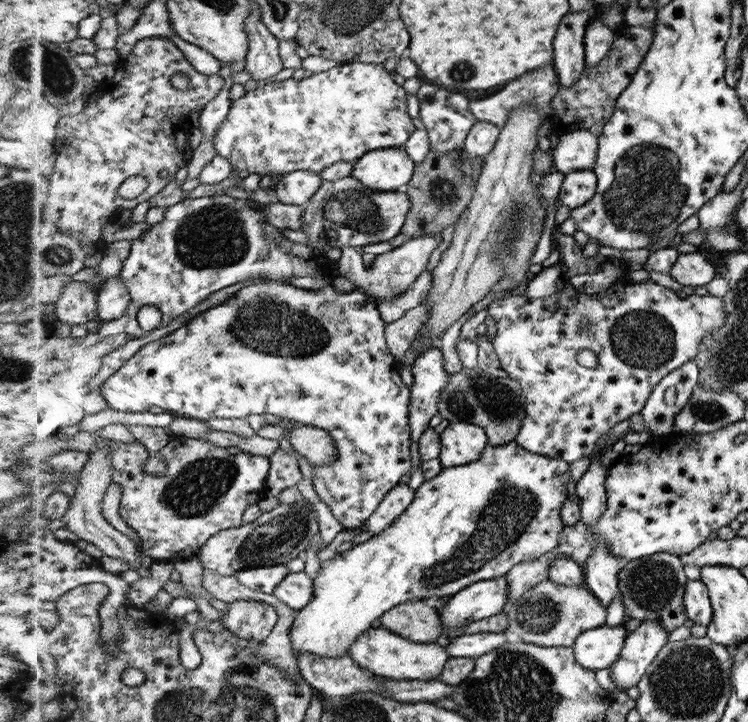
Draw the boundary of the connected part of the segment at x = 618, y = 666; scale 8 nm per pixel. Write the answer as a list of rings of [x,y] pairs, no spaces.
[[[642,621],[631,633],[627,633],[622,656],[608,668],[615,684],[624,691],[638,686],[659,650],[667,644],[668,635],[666,627],[654,621]]]

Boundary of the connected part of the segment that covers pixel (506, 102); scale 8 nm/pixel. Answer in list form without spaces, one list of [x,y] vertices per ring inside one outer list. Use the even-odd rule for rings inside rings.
[[[553,64],[543,66],[543,68],[544,70],[534,70],[532,74],[524,74],[522,80],[518,78],[518,80],[510,81],[505,87],[490,96],[470,101],[469,109],[472,115],[476,116],[477,121],[490,122],[500,129],[505,125],[510,112],[521,104],[535,106],[540,115],[551,116],[553,112],[551,102],[560,88],[559,78]]]

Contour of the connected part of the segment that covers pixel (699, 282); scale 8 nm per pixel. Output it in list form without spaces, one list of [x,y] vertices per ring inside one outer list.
[[[699,252],[680,253],[669,273],[678,284],[694,288],[708,285],[715,278],[714,266]]]

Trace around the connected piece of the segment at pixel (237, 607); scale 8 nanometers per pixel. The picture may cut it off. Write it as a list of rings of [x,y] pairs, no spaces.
[[[240,600],[229,606],[229,611],[220,617],[220,622],[240,638],[265,641],[276,628],[280,616],[268,602]]]

